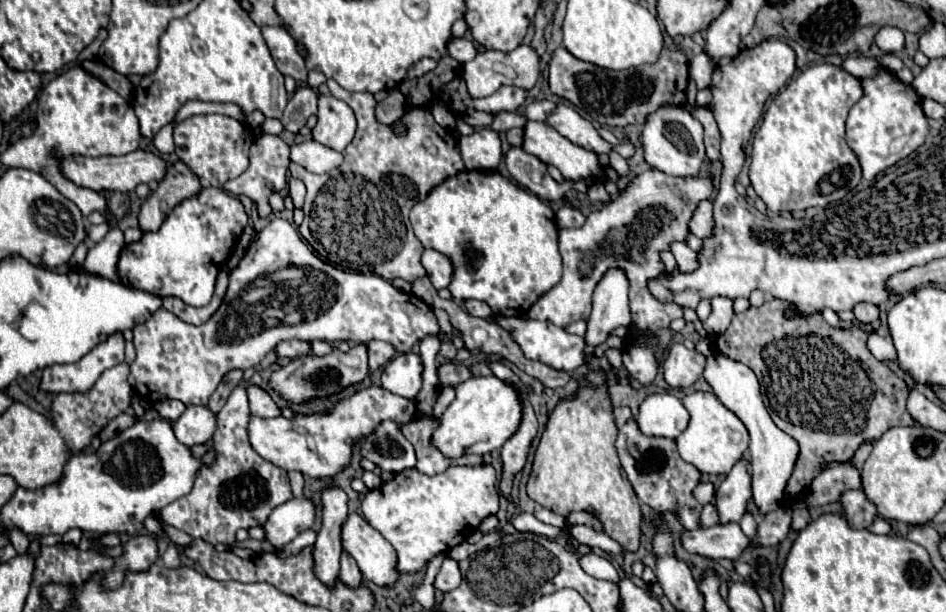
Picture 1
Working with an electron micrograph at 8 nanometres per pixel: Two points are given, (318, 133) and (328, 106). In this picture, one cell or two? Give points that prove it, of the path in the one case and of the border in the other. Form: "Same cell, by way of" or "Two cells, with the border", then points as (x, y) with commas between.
Same cell, by way of (324, 119)

